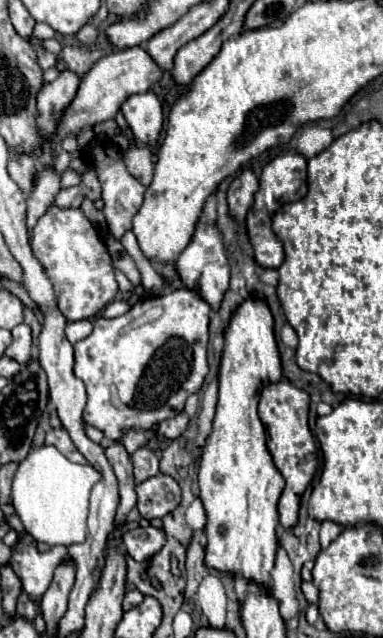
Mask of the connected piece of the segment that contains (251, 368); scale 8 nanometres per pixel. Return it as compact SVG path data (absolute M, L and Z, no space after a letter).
M246 298L232 312L224 334L220 392L212 432L198 468L200 500L206 510L206 566L220 572L242 572L246 580L272 586L270 572L278 548L278 498L284 478L266 446L266 430L258 416L260 390L282 378L282 362L274 336L274 318L264 298Z

